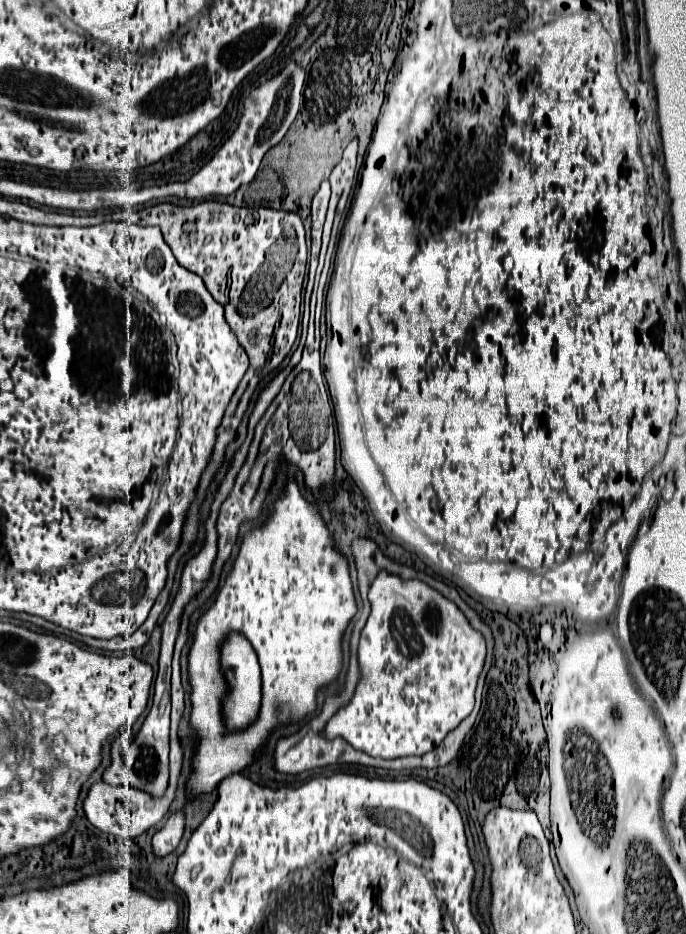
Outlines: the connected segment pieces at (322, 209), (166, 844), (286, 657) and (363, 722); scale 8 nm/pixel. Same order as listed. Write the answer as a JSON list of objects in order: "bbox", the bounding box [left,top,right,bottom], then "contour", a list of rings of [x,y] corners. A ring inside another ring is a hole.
[{"bbox":[310,182,330,272],"contour":[[[322,182],[320,190],[312,200],[312,246],[310,246],[310,272],[318,266],[318,252],[322,242],[322,226],[326,218],[326,208],[330,200],[330,182]]]},{"bbox":[152,812,184,858],"contour":[[[182,812],[172,814],[166,824],[152,836],[152,852],[158,858],[168,856],[170,852],[176,850],[176,846],[180,844],[180,838],[184,834],[184,816]]]},{"bbox":[188,480,356,794],"contour":[[[294,480],[286,486],[286,496],[278,500],[270,512],[268,522],[248,532],[240,546],[240,554],[234,562],[234,570],[226,584],[220,588],[214,606],[200,618],[196,628],[196,638],[188,654],[188,676],[192,684],[192,726],[198,732],[200,744],[194,758],[194,772],[190,776],[188,788],[192,794],[210,792],[228,774],[240,772],[252,762],[254,752],[266,742],[270,730],[276,724],[300,720],[316,708],[316,690],[340,672],[342,664],[342,632],[346,624],[356,614],[354,590],[348,574],[348,562],[332,548],[334,540],[328,534],[316,506],[308,504],[298,490]],[[230,632],[240,632],[252,644],[258,654],[262,668],[262,704],[256,720],[240,730],[228,730],[224,718],[224,674],[220,672],[220,646]]]},{"bbox":[320,570,486,760],"contour":[[[380,570],[370,586],[368,600],[372,610],[358,644],[360,680],[348,706],[342,706],[326,722],[320,734],[328,740],[340,736],[356,750],[374,758],[392,760],[422,756],[440,746],[448,732],[452,732],[472,712],[478,676],[486,662],[486,640],[476,628],[472,628],[464,612],[452,600],[418,578],[404,580],[398,574]]]}]

